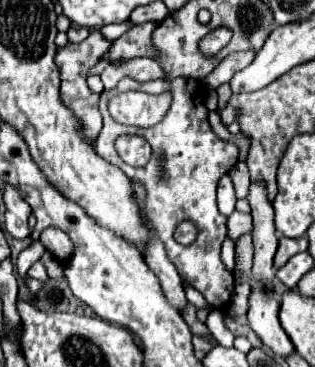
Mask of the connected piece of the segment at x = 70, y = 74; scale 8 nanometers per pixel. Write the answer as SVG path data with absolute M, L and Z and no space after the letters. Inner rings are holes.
M92 30L90 36L84 42L68 44L64 48L58 48L58 54L56 54L56 64L60 68L60 78L62 78L60 96L62 96L64 104L68 104L68 108L72 108L76 112L76 116L84 124L84 136L88 136L88 140L92 140L92 142L98 138L98 132L102 128L102 116L100 116L100 110L98 110L100 96L96 96L88 88L86 76L88 76L88 70L92 66L96 66L100 62L100 58L110 50L110 46L112 46L110 40L106 40L98 30Z

